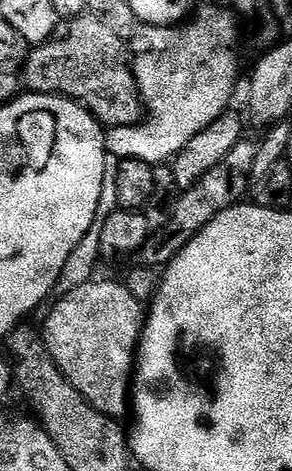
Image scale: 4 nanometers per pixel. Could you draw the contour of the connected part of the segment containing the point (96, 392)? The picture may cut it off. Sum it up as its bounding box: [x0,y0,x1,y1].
[41,280,145,420]

